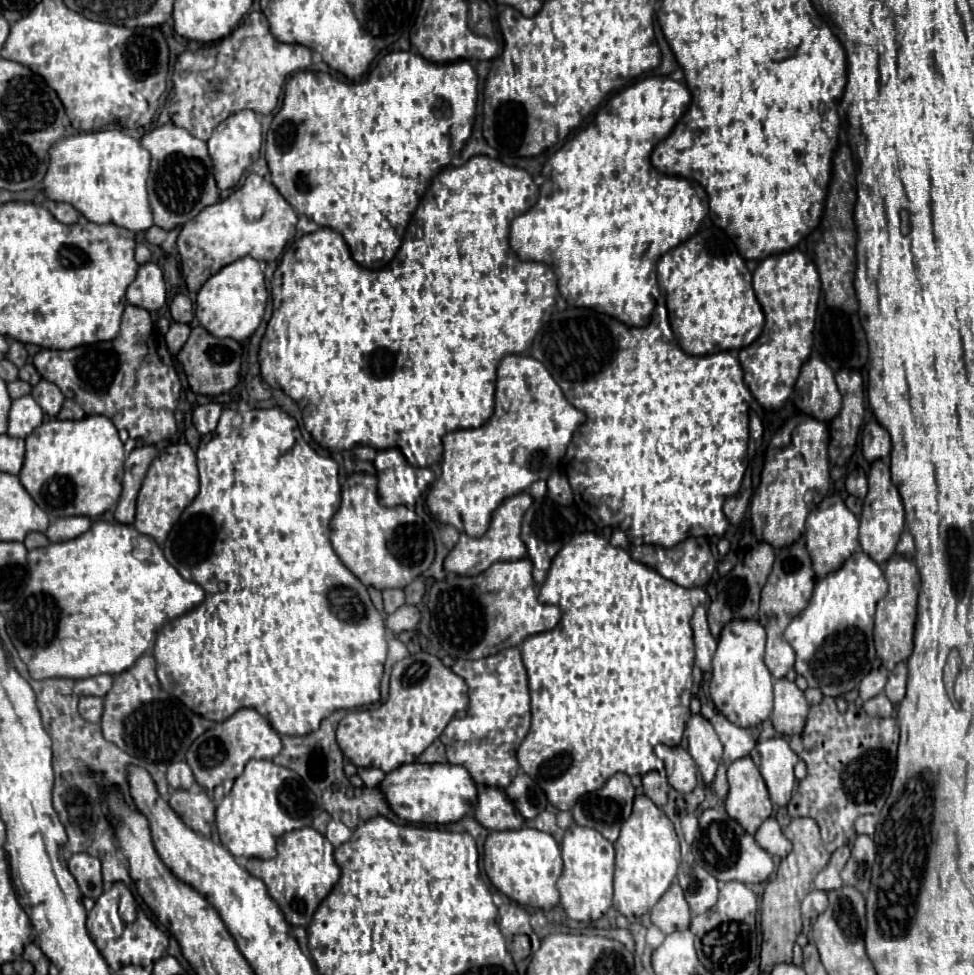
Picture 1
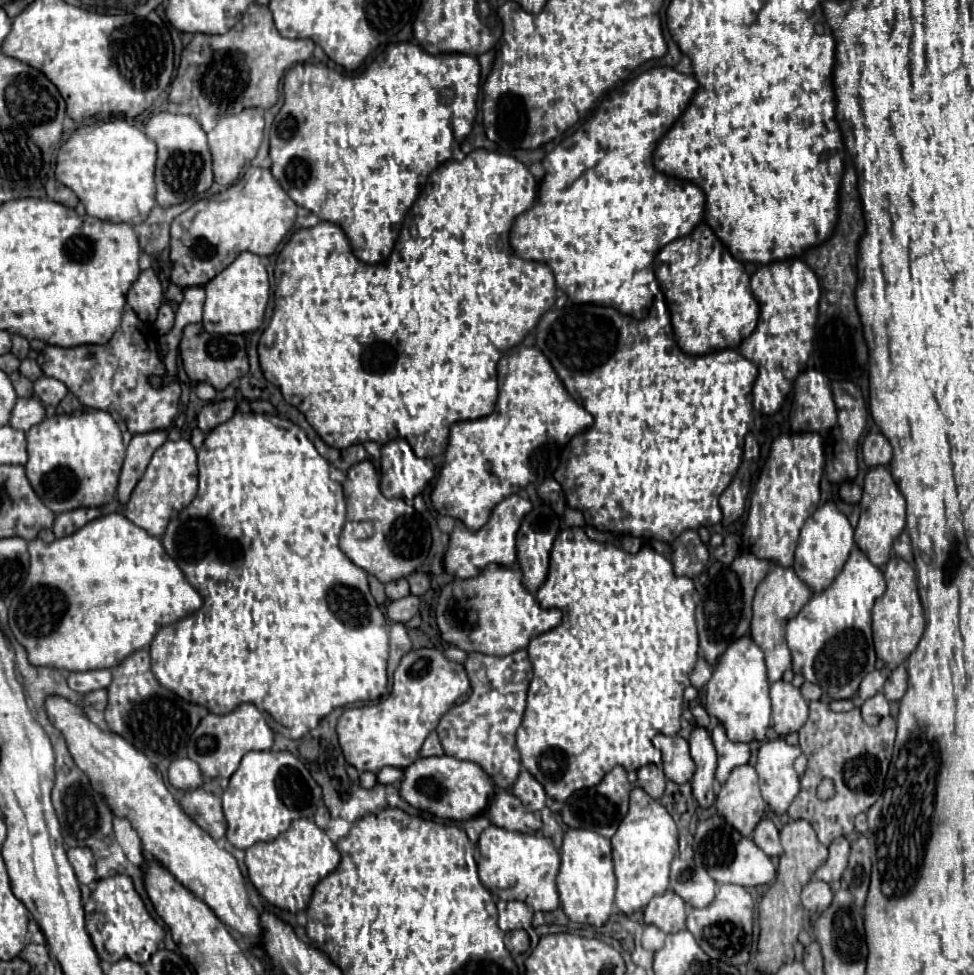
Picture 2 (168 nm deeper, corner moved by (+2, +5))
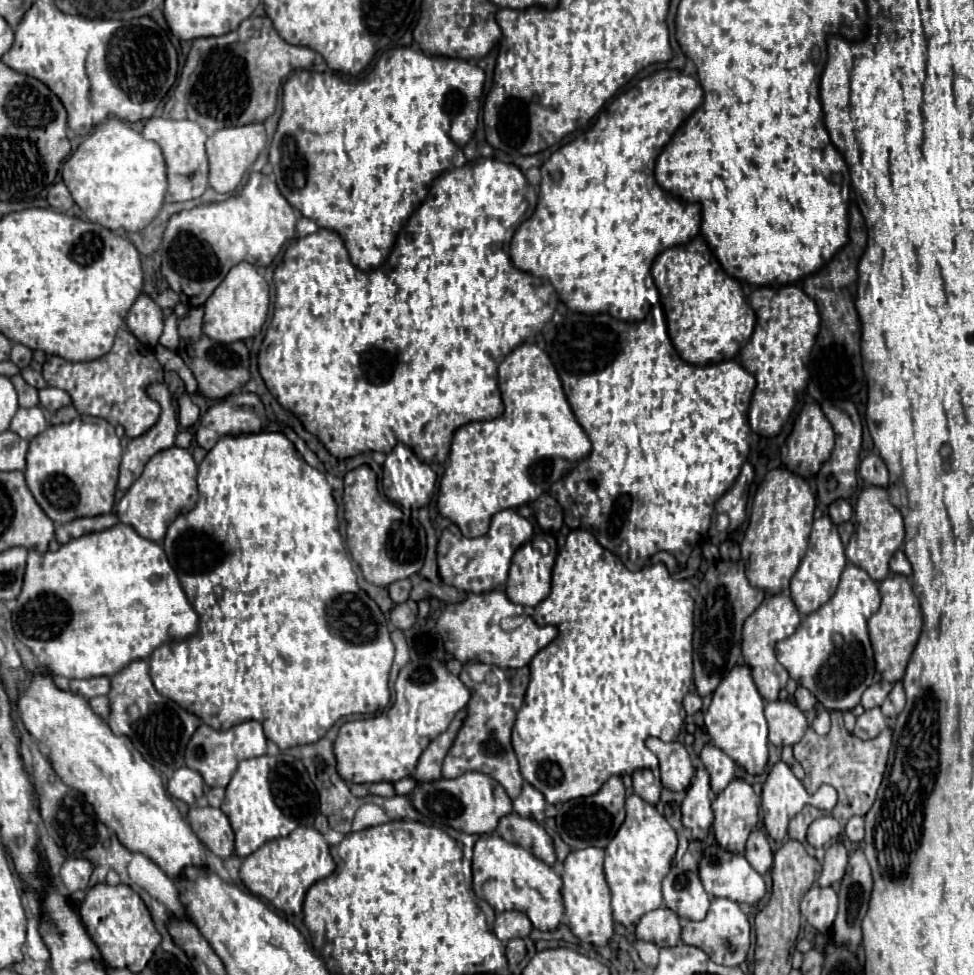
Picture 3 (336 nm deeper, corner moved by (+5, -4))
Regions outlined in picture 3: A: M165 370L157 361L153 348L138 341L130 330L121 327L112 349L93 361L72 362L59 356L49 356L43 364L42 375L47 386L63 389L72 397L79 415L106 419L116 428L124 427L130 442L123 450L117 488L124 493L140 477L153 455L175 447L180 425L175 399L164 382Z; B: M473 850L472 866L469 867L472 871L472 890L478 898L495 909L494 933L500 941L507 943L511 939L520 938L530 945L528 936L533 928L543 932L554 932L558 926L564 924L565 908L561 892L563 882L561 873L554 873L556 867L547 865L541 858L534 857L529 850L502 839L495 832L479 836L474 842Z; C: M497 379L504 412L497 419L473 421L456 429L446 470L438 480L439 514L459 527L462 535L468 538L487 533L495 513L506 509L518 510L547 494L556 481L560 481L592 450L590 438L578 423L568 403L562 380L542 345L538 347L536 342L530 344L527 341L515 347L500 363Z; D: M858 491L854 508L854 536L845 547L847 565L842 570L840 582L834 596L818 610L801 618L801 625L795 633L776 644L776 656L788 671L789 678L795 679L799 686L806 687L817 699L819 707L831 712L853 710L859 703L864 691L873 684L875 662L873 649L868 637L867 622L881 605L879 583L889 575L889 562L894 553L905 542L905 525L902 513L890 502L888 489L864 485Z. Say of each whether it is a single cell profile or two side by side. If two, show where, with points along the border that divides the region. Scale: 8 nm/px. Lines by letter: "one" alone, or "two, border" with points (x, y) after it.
A: two, border (163, 382), (153, 382), (146, 389), (159, 405), (157, 419), (143, 433), (130, 440)
B: two, border (496, 913), (511, 909), (521, 910), (533, 927)
C: one
D: two, border (847, 562), (849, 561), (862, 568), (878, 584)

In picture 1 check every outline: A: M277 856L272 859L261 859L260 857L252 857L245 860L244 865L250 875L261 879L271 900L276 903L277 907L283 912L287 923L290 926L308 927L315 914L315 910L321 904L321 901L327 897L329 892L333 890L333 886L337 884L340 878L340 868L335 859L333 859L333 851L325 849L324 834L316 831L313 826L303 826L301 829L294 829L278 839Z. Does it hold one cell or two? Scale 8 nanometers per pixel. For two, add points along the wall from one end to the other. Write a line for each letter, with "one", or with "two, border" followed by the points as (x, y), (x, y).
A: one

